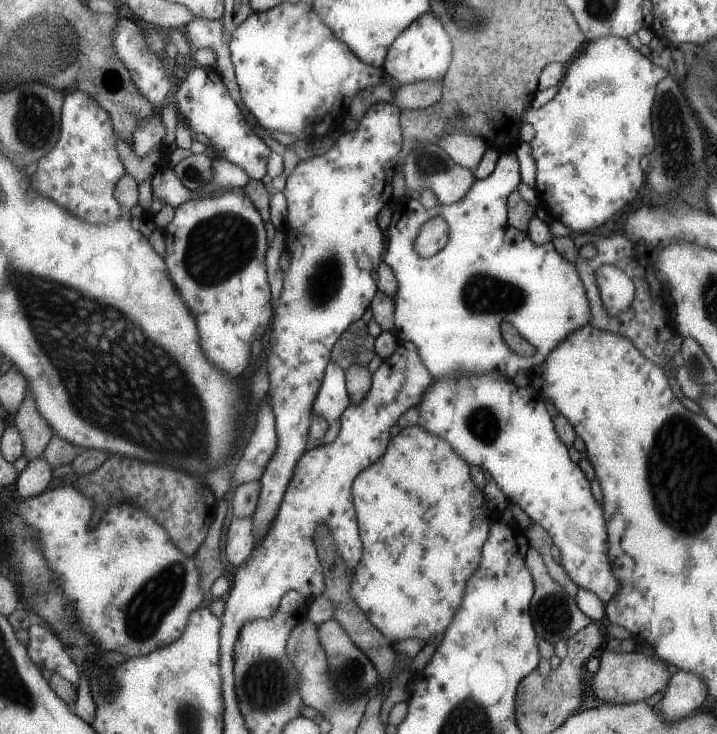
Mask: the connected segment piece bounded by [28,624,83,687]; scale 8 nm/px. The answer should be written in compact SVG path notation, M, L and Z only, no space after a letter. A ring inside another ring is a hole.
M40 624L30 625L28 654L42 670L52 670L63 676L72 686L78 687L83 672L66 652L60 638Z

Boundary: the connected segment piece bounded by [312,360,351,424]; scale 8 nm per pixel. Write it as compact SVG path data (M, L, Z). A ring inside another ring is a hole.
M331 360L323 377L323 384L320 386L319 394L312 404L312 415L318 414L326 418L329 424L336 423L351 405L351 395L346 392L344 386L344 372L340 364Z

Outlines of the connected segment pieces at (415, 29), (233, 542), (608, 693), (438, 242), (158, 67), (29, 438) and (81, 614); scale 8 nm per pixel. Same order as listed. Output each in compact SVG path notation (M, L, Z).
M431 11L418 17L400 36L388 50L387 58L383 64L383 70L390 74L394 80L410 82L422 80L436 80L445 82L444 74L450 66L452 58L452 42L444 30L444 25Z
M233 518L228 532L226 532L226 543L224 544L224 554L238 568L251 557L252 550L255 550L254 522L251 518Z
M605 650L600 656L599 668L590 681L594 694L608 704L630 704L646 700L652 694L664 690L669 684L672 673L658 657L648 657L638 651L628 653Z
M440 216L432 217L420 227L418 237L414 242L414 250L419 256L430 258L446 246L449 234L448 222Z
M120 18L114 34L114 50L130 71L136 90L141 90L154 109L161 110L166 94L170 92L170 78L156 53L150 52L144 34L134 21Z
M29 389L20 410L16 412L10 422L18 428L20 436L22 436L26 460L30 462L38 456L43 456L45 448L54 435L54 430L38 412L36 402L34 402L32 392Z
M73 484L48 488L14 505L22 522L36 532L34 540L38 542L38 548L48 562L54 584L62 590L64 598L74 608L78 630L90 638L98 652L108 650L130 657L144 656L156 648L178 641L188 626L191 614L206 598L200 588L200 576L194 557L184 554L172 542L167 530L142 508L136 508L130 502L122 502L106 512L98 526L90 526L92 506L95 506L92 498L85 496Z

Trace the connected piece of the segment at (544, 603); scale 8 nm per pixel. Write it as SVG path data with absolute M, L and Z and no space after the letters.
M527 548L525 560L526 568L530 570L530 574L532 574L532 578L534 578L535 589L530 602L530 616L532 617L532 624L534 624L534 630L536 630L538 640L550 642L553 647L556 646L559 641L567 643L578 630L588 626L593 620L580 610L575 598L568 596L566 590L552 578L551 572L543 560L543 556L536 548Z

